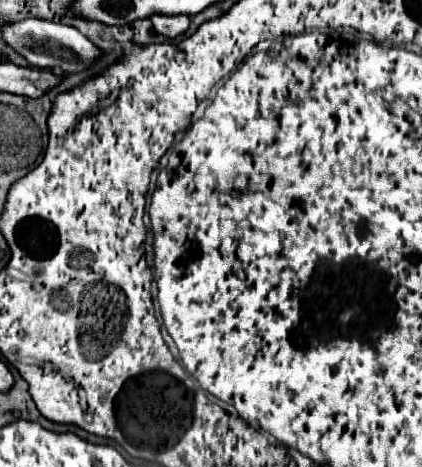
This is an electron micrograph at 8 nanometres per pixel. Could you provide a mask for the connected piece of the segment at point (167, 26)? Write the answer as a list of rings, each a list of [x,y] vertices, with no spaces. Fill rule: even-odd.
[[[150,16],[154,30],[168,36],[168,38],[176,38],[178,34],[188,30],[190,18],[188,16]]]

